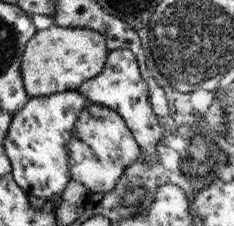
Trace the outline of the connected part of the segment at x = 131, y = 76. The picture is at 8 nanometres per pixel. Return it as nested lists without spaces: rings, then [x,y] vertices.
[[[109,50],[106,67],[102,73],[94,79],[82,83],[75,91],[88,100],[85,101],[85,106],[97,103],[118,113],[132,133],[132,137],[137,141],[138,147],[140,147],[139,159],[145,159],[149,163],[155,162],[157,143],[163,136],[162,126],[158,121],[159,116],[154,113],[152,104],[150,104],[151,96],[147,89],[147,83],[142,79],[138,61],[132,50]]]

